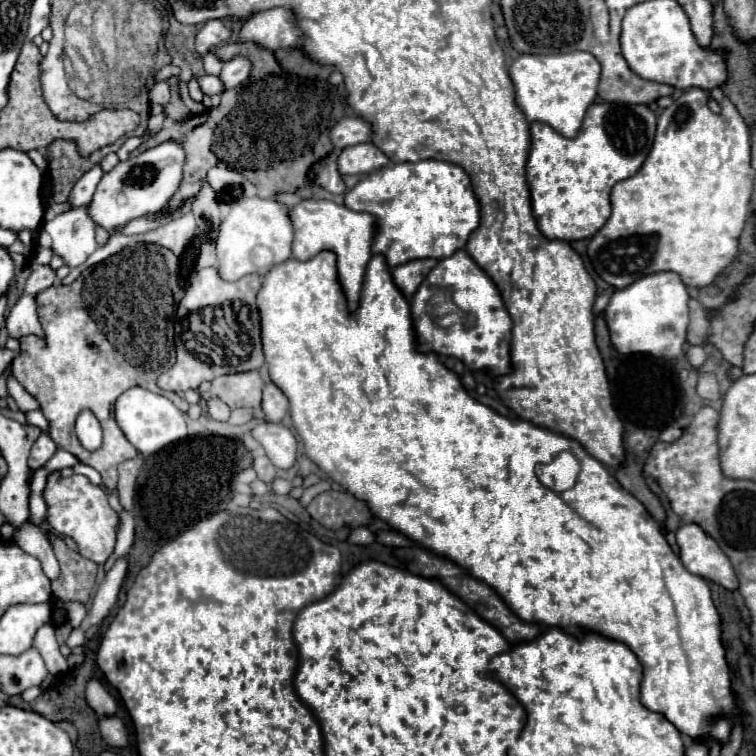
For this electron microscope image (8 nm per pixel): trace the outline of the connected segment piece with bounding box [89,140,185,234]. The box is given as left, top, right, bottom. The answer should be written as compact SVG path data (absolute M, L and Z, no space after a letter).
M173 140L149 148L135 158L119 162L111 172L103 174L97 192L89 204L89 214L93 222L103 226L109 234L113 234L117 226L123 226L129 220L161 210L179 190L183 166L185 166L185 150L179 142Z

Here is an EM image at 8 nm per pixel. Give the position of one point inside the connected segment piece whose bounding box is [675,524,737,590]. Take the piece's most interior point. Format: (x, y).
(701, 555)

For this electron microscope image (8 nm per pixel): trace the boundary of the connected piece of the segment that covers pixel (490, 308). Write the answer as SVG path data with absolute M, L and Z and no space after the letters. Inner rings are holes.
M457 250L453 256L439 260L435 270L423 280L415 296L411 298L411 316L413 328L417 334L419 352L433 352L437 356L459 358L471 370L487 370L493 376L503 376L513 372L511 362L511 328L513 320L503 304L503 298L491 280L491 276L477 266L477 262L465 252ZM447 288L453 292L455 302L461 306L465 302L465 312L471 316L469 324L457 324L449 330L437 326L437 322L427 312L427 302L435 290Z

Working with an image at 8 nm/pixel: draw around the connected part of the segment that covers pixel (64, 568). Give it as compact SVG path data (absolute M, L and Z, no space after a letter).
M51 536L53 552L61 564L61 576L51 582L53 596L59 600L77 600L87 602L97 578L97 564L73 552L63 540Z

